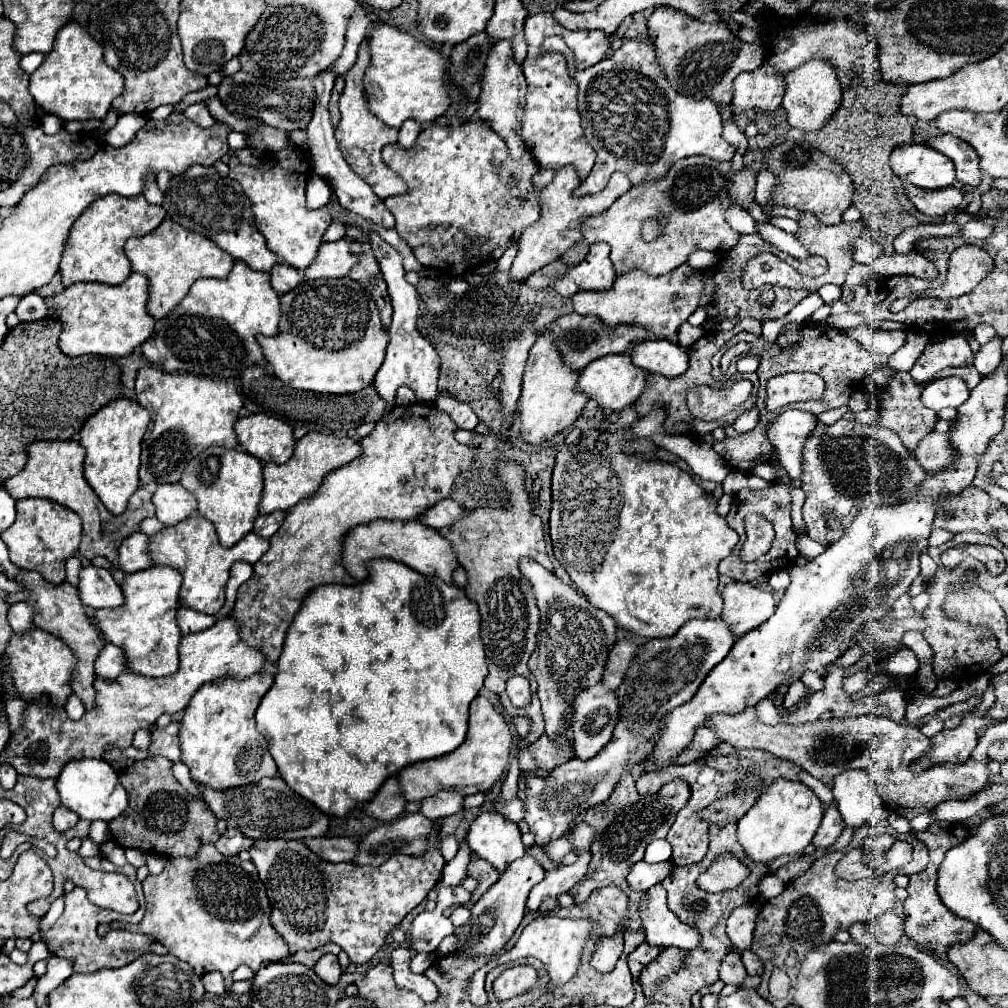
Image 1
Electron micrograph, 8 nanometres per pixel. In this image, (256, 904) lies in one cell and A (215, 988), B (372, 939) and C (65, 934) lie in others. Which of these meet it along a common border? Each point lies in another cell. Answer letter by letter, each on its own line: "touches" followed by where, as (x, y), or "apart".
A: touches (217, 972)
B: touches (271, 923)
C: touches (127, 921)

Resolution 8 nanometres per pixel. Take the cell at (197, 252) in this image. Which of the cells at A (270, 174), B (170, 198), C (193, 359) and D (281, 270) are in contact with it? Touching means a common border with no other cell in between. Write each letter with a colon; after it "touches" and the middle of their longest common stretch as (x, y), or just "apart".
A: apart
B: touches (203, 236)
C: touches (192, 284)
D: apart

